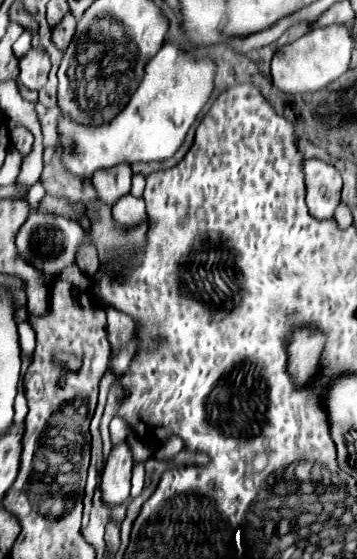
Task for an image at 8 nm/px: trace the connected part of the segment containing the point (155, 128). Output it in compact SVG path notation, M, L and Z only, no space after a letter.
M164 45L152 61L148 61L146 65L146 73L144 79L140 83L140 87L136 89L136 93L132 95L132 99L128 101L128 105L108 123L98 125L98 127L86 127L80 125L72 119L68 119L68 115L60 115L58 117L58 145L62 147L62 165L68 173L72 173L78 179L88 179L92 181L92 175L100 169L112 169L120 163L128 163L130 167L134 163L158 163L158 161L166 161L168 157L172 157L178 147L182 145L190 125L196 121L196 115L200 113L200 109L206 105L206 101L210 99L212 93L212 81L214 81L214 69L216 65L210 59L202 59L202 61L194 61L192 53L182 51L176 45Z

